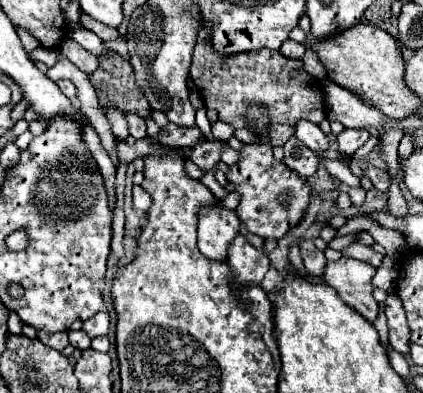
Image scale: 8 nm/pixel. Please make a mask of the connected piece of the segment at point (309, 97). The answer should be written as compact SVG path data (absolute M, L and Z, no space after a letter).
M204 26L198 34L196 50L192 54L190 78L194 80L200 96L204 98L206 108L214 108L220 114L220 120L234 128L246 128L248 110L258 104L268 110L268 142L270 146L284 146L286 140L294 134L296 120L306 118L320 124L326 118L326 106L322 96L322 84L318 78L310 76L304 70L302 60L292 60L282 56L278 50L252 50L230 56L216 54L212 46L212 30Z

